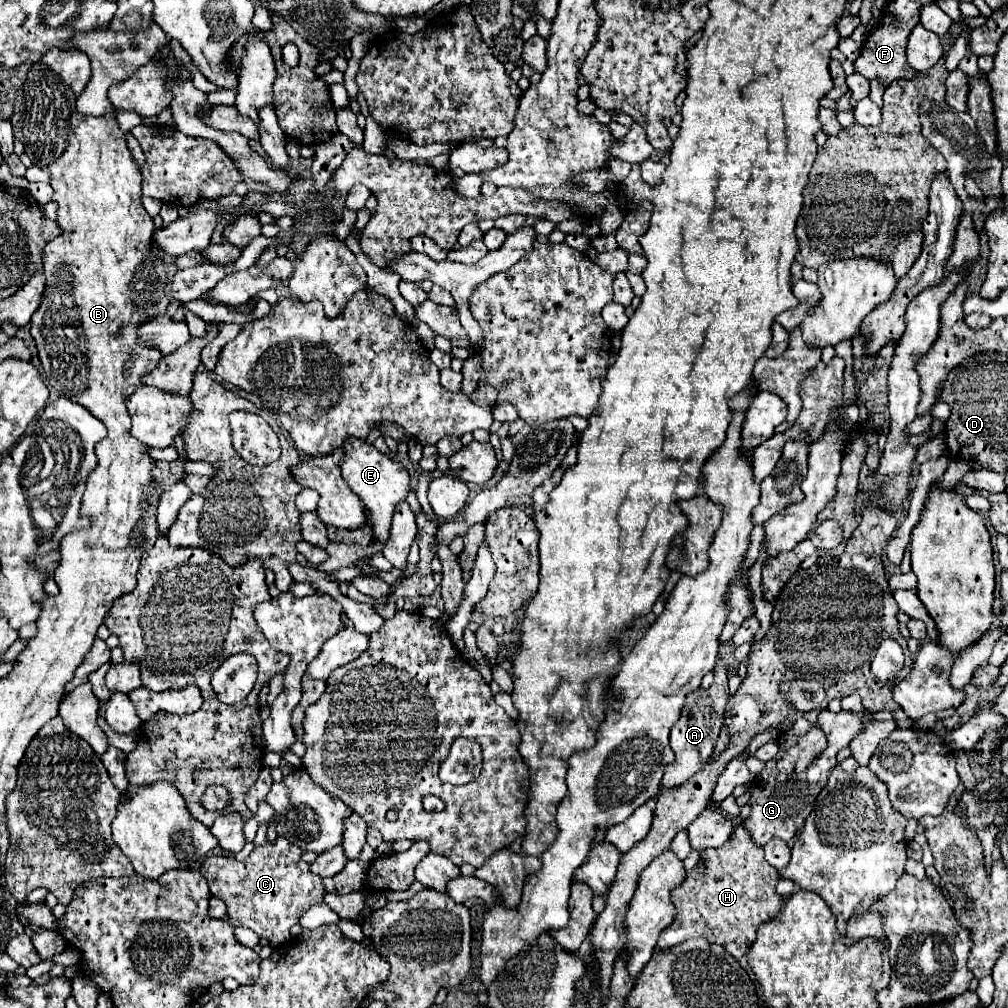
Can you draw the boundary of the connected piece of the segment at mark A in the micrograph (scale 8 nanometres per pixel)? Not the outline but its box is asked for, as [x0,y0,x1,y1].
[661,659,729,791]

